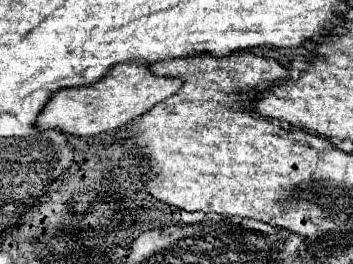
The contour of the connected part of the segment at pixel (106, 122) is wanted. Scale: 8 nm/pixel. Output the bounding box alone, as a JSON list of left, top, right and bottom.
[36,62,182,136]

